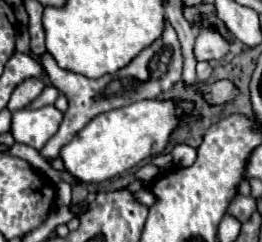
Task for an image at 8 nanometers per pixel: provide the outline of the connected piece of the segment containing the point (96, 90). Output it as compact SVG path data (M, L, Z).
M166 21L164 35L156 43L152 43L148 49L144 49L136 59L132 59L132 63L128 67L122 67L120 71L116 71L112 75L104 75L100 79L90 79L90 77L62 69L48 51L42 53L38 59L44 65L52 85L58 87L68 99L68 109L64 111L64 119L60 123L58 133L40 149L40 155L48 161L56 159L60 155L60 149L64 145L68 145L72 141L72 137L80 129L84 129L84 125L88 125L88 121L94 119L96 115L112 111L112 109L120 109L120 107L130 105L140 99L154 99L160 93L172 89L172 85L178 83L182 77L182 51L180 51L176 31L172 29L172 25L168 21Z

